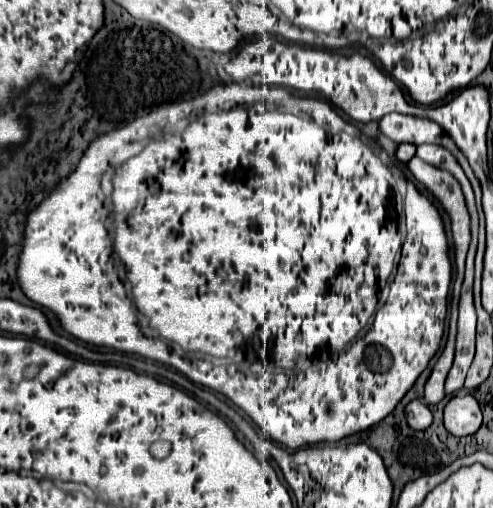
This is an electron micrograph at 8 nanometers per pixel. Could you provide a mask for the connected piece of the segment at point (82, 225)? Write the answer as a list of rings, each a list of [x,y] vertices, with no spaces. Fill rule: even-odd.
[[[239,83],[219,84],[193,99],[172,101],[162,104],[162,106],[156,106],[148,114],[138,116],[132,122],[118,126],[110,134],[94,138],[86,148],[86,152],[82,154],[76,170],[70,172],[64,180],[60,180],[60,184],[38,206],[34,206],[26,218],[22,252],[18,256],[18,268],[16,268],[16,278],[18,278],[20,290],[34,304],[48,308],[58,318],[60,326],[68,334],[72,334],[73,338],[82,340],[90,346],[111,348],[156,360],[165,366],[176,368],[179,373],[190,378],[192,382],[204,384],[204,386],[212,388],[214,392],[224,394],[228,400],[232,400],[246,414],[258,429],[264,432],[264,436],[268,440],[274,440],[274,442],[286,446],[288,450],[298,450],[298,448],[304,448],[310,444],[320,444],[320,442],[340,442],[356,432],[372,428],[374,424],[378,424],[380,420],[384,420],[388,414],[394,412],[394,408],[406,396],[406,392],[414,386],[414,382],[427,382],[433,366],[444,348],[447,339],[447,330],[444,334],[444,320],[446,320],[446,308],[448,308],[448,290],[450,290],[450,280],[454,280],[455,275],[455,269],[452,270],[452,262],[450,262],[450,244],[448,244],[448,237],[451,237],[452,241],[451,221],[446,212],[441,213],[440,216],[438,206],[426,194],[422,194],[420,190],[408,190],[406,198],[404,198],[404,216],[406,216],[408,234],[406,234],[406,240],[402,240],[402,234],[400,234],[398,222],[396,222],[398,210],[396,210],[396,202],[392,198],[394,176],[387,166],[386,159],[379,155],[376,156],[371,146],[367,144],[368,142],[360,137],[359,130],[349,121],[343,119],[335,109],[333,110],[330,103],[319,99],[321,98],[316,96],[297,95],[283,87]],[[180,121],[190,122],[183,129],[180,127],[167,129]],[[136,140],[147,144],[138,156],[132,156],[130,160],[126,160],[124,164],[118,166],[118,170],[112,178],[113,209],[106,209],[110,213],[108,220],[104,216],[104,208],[102,208],[98,178],[110,170],[111,151],[114,151],[118,144]],[[110,252],[113,254],[114,262],[119,262],[116,268],[117,275],[118,267],[126,266],[127,277],[123,281],[126,290],[116,276],[114,264],[110,262],[110,256],[108,256]],[[394,264],[396,264],[398,272],[396,272],[396,280],[390,286],[390,296],[388,296],[386,304],[380,310],[376,310],[378,288],[383,288],[388,284]],[[128,286],[132,287],[132,306],[135,314],[136,312],[144,314],[150,320],[150,326],[162,338],[166,338],[166,342],[140,336],[136,318],[130,314],[131,298],[128,298]]]

